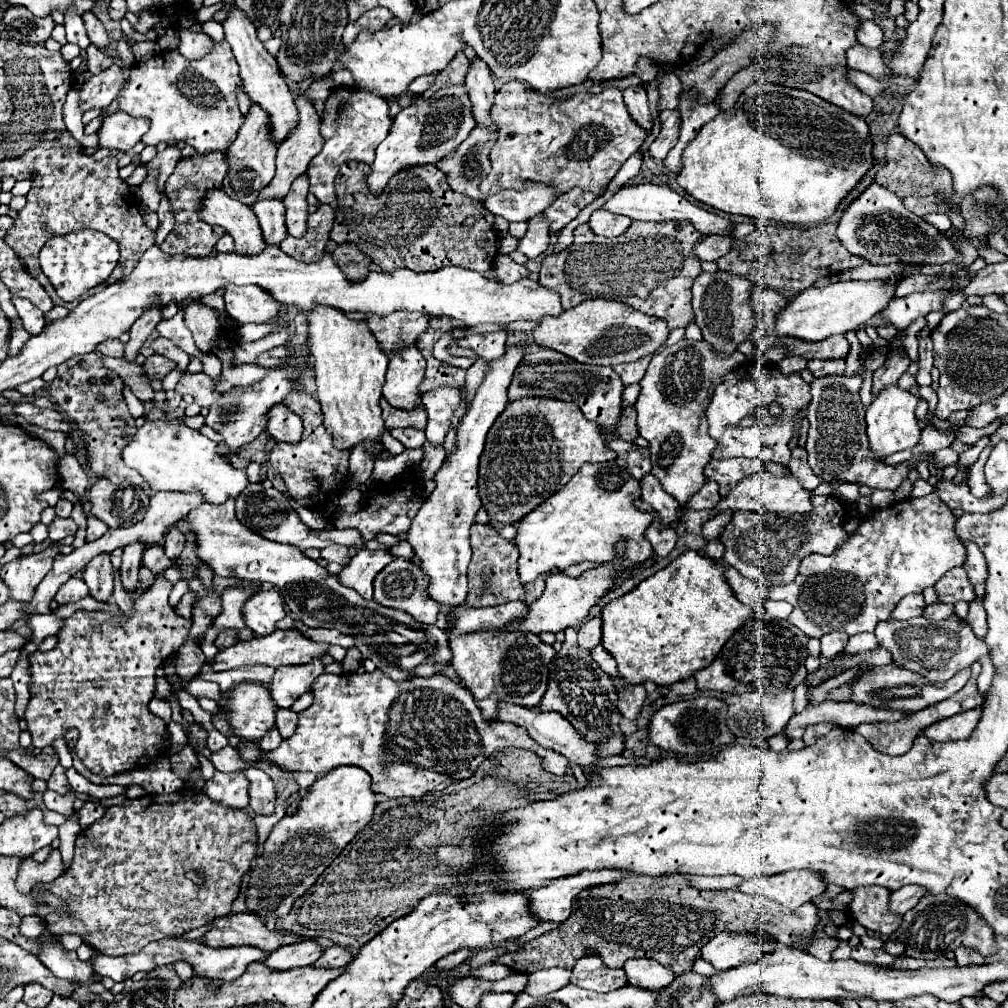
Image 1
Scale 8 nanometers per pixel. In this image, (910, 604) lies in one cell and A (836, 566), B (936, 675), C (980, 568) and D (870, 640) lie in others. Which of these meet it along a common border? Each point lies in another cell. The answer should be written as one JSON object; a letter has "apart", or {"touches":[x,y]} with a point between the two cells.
{"A":{"touches":[901,599]},"B":{"touches":[906,619]},"C":"apart","D":"apart"}

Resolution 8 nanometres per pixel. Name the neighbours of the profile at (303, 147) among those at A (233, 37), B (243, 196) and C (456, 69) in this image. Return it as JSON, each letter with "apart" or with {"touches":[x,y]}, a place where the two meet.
{"A":{"touches":[297,119]},"B":{"touches":[275,171]},"C":"apart"}

